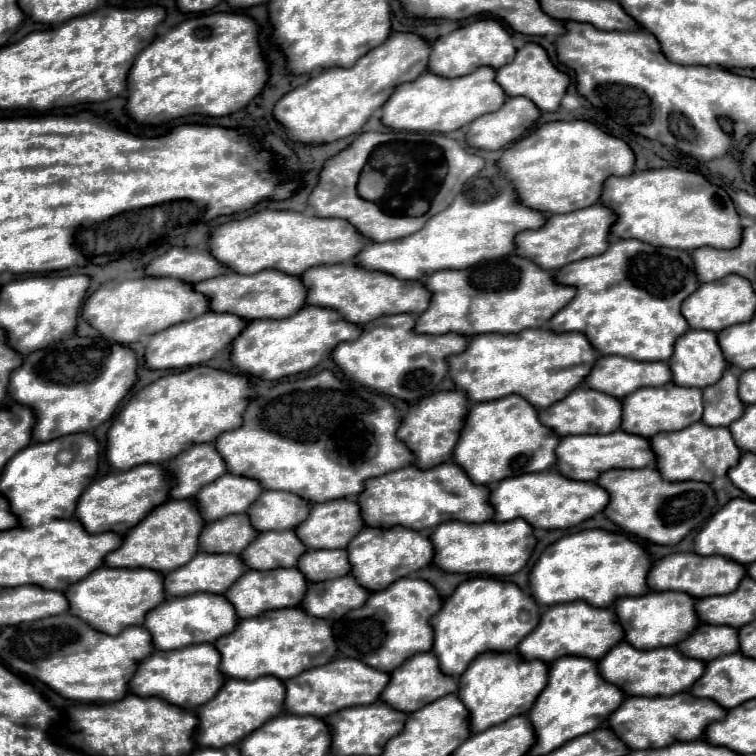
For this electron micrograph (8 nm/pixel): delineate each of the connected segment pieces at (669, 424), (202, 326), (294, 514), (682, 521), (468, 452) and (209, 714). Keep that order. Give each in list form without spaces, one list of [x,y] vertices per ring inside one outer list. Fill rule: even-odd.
[[[666,383],[660,387],[644,387],[622,399],[622,425],[620,429],[632,435],[652,437],[662,431],[680,431],[702,419],[702,391],[696,387],[678,387]]]
[[[208,311],[196,319],[178,323],[174,327],[168,327],[168,329],[152,335],[152,339],[146,345],[144,365],[146,365],[146,369],[184,369],[184,367],[202,365],[208,359],[212,359],[216,355],[216,351],[230,347],[234,335],[238,335],[238,331],[242,331],[244,325],[246,325],[246,321],[236,315]]]
[[[262,491],[246,515],[256,531],[284,531],[298,527],[308,517],[310,505],[288,491]]]
[[[642,467],[642,469],[634,469],[634,471],[622,471],[622,469],[606,471],[606,475],[598,477],[596,485],[602,487],[610,495],[610,501],[602,511],[604,517],[608,517],[614,525],[618,525],[626,533],[636,535],[640,539],[646,539],[654,545],[676,545],[676,543],[680,543],[690,531],[704,525],[706,519],[710,519],[710,515],[716,509],[716,495],[714,495],[714,491],[708,483],[700,483],[700,481],[680,481],[680,483],[664,481],[654,467]]]
[[[508,395],[506,399],[494,399],[494,403],[470,405],[452,455],[472,483],[494,485],[508,477],[550,469],[556,463],[554,449],[558,443],[560,437],[540,423],[538,411],[526,399]]]
[[[274,677],[254,681],[226,679],[216,697],[196,709],[198,731],[194,731],[194,743],[198,743],[198,747],[236,745],[238,739],[244,739],[250,731],[254,731],[254,727],[260,727],[266,719],[282,713],[282,695],[282,681]]]

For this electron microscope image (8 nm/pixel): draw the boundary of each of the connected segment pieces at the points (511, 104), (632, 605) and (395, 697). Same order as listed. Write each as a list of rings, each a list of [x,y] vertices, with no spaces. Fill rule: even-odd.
[[[510,97],[498,111],[486,113],[468,125],[466,143],[476,149],[502,149],[530,129],[538,117],[540,111],[530,99]]]
[[[648,591],[638,597],[622,597],[614,601],[612,609],[624,631],[624,639],[636,649],[672,647],[684,637],[688,637],[698,625],[694,599],[678,591]]]
[[[418,653],[410,659],[406,659],[406,663],[402,663],[402,667],[396,667],[390,673],[390,681],[384,687],[384,691],[380,693],[380,701],[384,701],[386,705],[394,707],[396,711],[402,713],[414,713],[418,709],[422,709],[424,705],[432,703],[434,699],[440,699],[448,693],[454,693],[458,689],[458,683],[454,677],[448,677],[440,671],[438,667],[438,659],[434,657],[434,653]]]

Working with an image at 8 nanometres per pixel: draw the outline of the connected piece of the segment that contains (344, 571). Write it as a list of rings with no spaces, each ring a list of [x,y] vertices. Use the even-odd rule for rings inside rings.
[[[308,549],[306,553],[300,555],[296,569],[300,569],[306,581],[316,583],[316,581],[338,579],[342,575],[348,575],[350,563],[344,549],[334,549],[334,551]]]

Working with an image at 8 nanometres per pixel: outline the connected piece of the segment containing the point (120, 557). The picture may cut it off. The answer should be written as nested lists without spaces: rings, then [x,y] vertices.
[[[168,499],[166,503],[154,507],[138,527],[132,527],[122,537],[122,547],[106,555],[104,565],[108,567],[144,567],[158,573],[174,571],[174,567],[182,567],[186,559],[192,559],[198,553],[198,535],[202,531],[202,517],[192,499]]]

